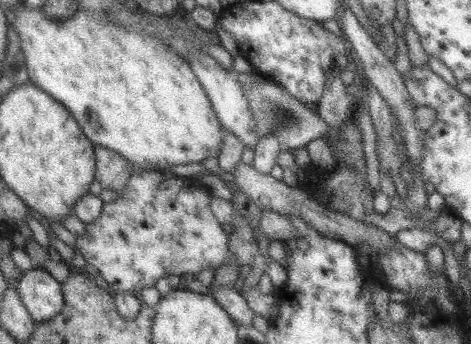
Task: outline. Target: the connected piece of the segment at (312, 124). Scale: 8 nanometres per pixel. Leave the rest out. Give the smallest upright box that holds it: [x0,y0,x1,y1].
[244,75,329,150]

